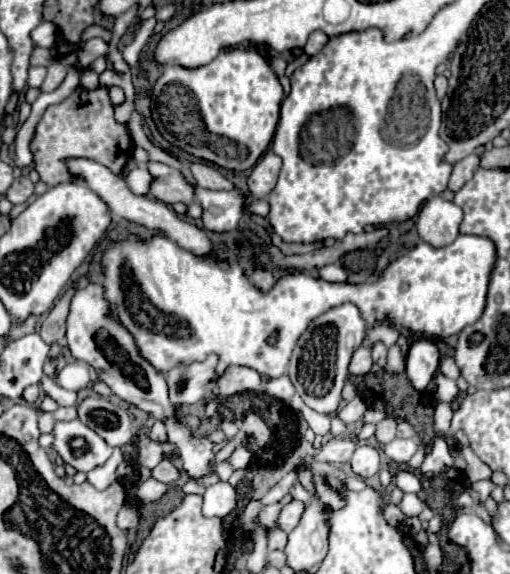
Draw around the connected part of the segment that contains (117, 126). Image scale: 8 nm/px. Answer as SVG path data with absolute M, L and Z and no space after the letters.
M79 86L61 104L49 106L39 120L35 136L31 140L31 152L35 156L33 166L47 186L79 180L67 168L69 158L89 158L107 166L111 172L121 174L129 162L129 152L133 152L131 148L133 142L129 130L125 124L115 120L115 108L109 100L109 90L105 86L99 86L95 90Z

